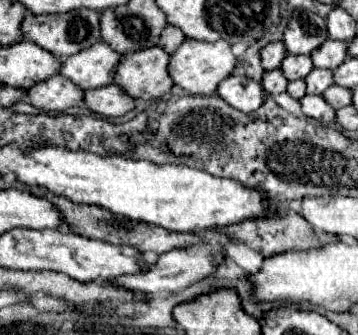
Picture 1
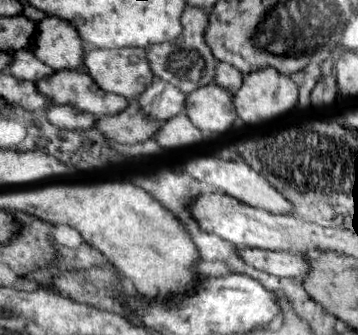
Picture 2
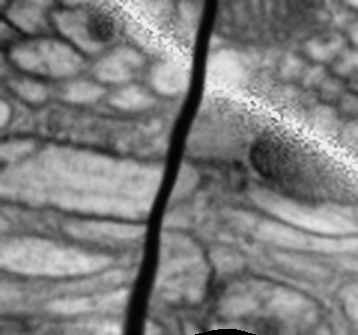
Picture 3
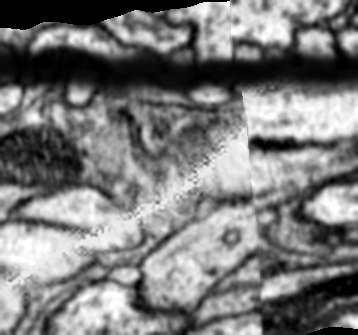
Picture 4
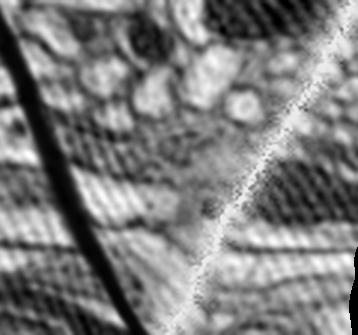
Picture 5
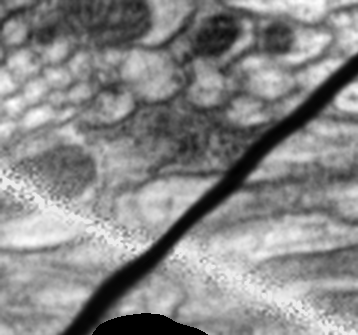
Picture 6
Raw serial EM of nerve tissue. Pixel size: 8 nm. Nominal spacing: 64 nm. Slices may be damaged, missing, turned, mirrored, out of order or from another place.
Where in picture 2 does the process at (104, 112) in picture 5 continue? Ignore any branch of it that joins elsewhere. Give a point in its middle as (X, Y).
(177, 134)

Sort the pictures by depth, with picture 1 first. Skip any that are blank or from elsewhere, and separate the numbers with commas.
1, 6, 3, 5, 4, 2

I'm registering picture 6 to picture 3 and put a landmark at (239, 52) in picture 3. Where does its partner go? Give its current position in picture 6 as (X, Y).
(120, 53)

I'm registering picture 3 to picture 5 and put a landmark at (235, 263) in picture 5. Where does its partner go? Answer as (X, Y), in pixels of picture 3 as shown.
(241, 216)

